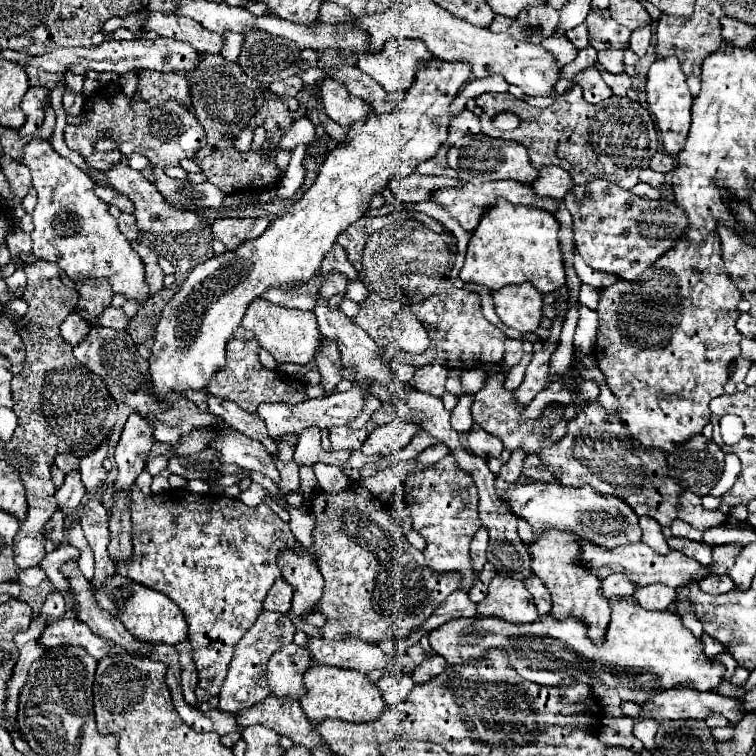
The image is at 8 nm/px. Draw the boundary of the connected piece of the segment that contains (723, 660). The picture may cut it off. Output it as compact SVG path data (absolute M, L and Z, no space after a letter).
M720 653L720 655L714 655L714 657L706 657L708 661L718 661L720 665L724 665L724 681L730 681L734 671L736 671L736 659L730 655L730 653Z

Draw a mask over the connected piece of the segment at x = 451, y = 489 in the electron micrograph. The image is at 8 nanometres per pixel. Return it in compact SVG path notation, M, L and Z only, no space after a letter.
M444 457L434 465L412 471L408 475L408 481L400 489L410 509L412 527L426 541L426 549L422 551L426 565L440 575L460 573L460 589L464 593L470 593L470 589L478 581L478 575L470 561L470 541L480 527L478 492L472 477L456 469L452 457Z

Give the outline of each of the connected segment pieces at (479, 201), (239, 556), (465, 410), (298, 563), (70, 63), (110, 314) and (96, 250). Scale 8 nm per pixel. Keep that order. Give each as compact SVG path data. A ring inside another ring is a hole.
M462 181L462 187L458 187L458 189L438 189L438 193L434 193L434 197L430 197L430 201L434 201L436 205L440 205L446 213L450 213L450 217L454 217L462 225L462 229L466 229L468 233L472 233L476 229L476 225L478 225L480 215L490 205L494 205L498 197L504 197L504 199L508 199L514 205L534 205L534 207L546 209L550 213L554 213L558 209L558 205L556 205L554 199L538 197L530 185L518 185L514 181L488 181L488 183L484 181L482 185L474 185L470 181Z
M132 485L130 515L134 557L130 557L130 561L122 561L122 565L118 565L116 561L116 571L124 577L130 577L132 581L138 581L140 585L164 593L182 609L188 623L192 657L198 669L198 685L194 691L198 701L208 701L210 697L218 695L234 655L234 645L252 627L252 623L262 611L262 601L268 589L280 577L280 569L276 565L276 551L284 545L294 547L296 539L290 533L288 523L284 523L266 505L248 507L240 499L198 495L192 491L176 489L158 495L144 495L136 485Z
M462 395L458 399L458 405L452 409L450 421L456 431L470 431L470 427L474 423L472 415L470 415L470 405L472 405L472 399L468 395Z
M298 545L298 549L282 549L278 553L278 565L282 565L282 577L294 587L292 613L302 615L312 611L322 597L324 579L308 549L304 545Z
M132 39L132 41L104 41L102 45L90 45L90 47L68 47L68 49L56 49L52 53L44 53L40 57L34 57L34 67L52 71L52 73L64 73L74 71L84 75L88 69L94 71L114 71L114 73L126 73L132 69L154 69L162 73L170 71L186 71L194 69L198 61L198 51L186 43L174 41L174 39Z
M108 305L104 309L102 317L98 317L98 321L90 321L90 327L98 325L98 327L112 327L112 329L118 329L118 331L126 331L128 325L130 325L130 321L132 319L128 319L120 307Z
M34 139L26 143L24 159L22 163L32 173L32 187L38 191L38 205L32 213L34 219L34 231L32 231L32 253L44 261L56 263L72 281L84 281L84 279L100 279L106 277L112 285L114 293L124 293L128 299L138 299L144 303L148 299L148 287L144 283L144 265L138 257L138 253L132 249L130 241L120 233L116 219L110 215L108 205L94 195L94 183L76 165L72 165L70 159L58 155L52 147L52 141L48 139Z

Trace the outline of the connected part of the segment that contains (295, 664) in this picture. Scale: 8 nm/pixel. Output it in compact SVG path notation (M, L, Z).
M290 643L270 657L266 663L266 681L270 693L284 701L300 701L306 695L304 673L308 671L312 655L308 649Z

